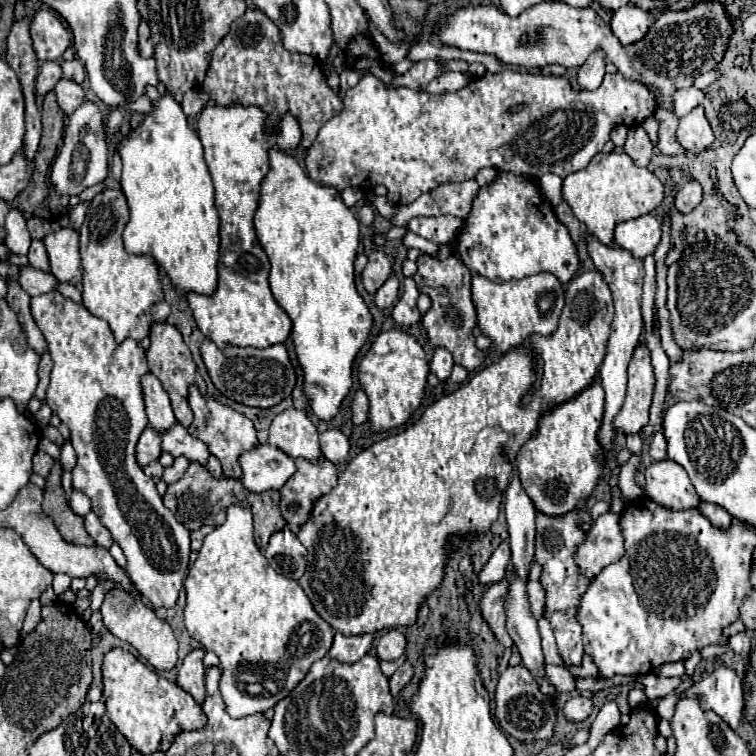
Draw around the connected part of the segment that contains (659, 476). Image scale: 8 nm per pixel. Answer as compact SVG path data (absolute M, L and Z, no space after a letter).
M664 459L646 467L646 495L674 511L698 507L700 497L682 465Z

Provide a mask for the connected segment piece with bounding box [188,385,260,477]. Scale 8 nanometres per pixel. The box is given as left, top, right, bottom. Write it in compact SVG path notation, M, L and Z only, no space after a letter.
M196 385L190 387L188 403L190 403L190 409L194 413L194 421L188 427L188 431L196 439L204 441L208 445L210 453L220 459L222 469L224 469L224 477L240 477L242 469L240 469L238 457L242 453L246 453L246 451L250 451L250 449L254 449L254 447L260 445L258 439L256 439L256 429L254 429L252 421L246 415L242 415L242 413L238 413L238 411L234 411L234 409L230 409L230 407L218 403L218 401L214 401L214 399L202 397Z

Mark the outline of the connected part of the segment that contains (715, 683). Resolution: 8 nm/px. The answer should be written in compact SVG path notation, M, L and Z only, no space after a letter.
M728 667L714 669L714 673L710 673L700 683L694 683L688 691L680 695L700 695L702 707L714 711L732 729L736 729L742 721L742 709L744 709L742 681Z

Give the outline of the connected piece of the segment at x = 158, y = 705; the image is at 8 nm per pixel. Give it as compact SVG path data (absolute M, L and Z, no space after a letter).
M110 649L102 663L104 675L104 703L110 721L128 739L128 743L142 755L154 751L168 751L174 737L182 731L202 729L206 715L202 707L176 683L156 675L150 667L140 663L130 651Z

